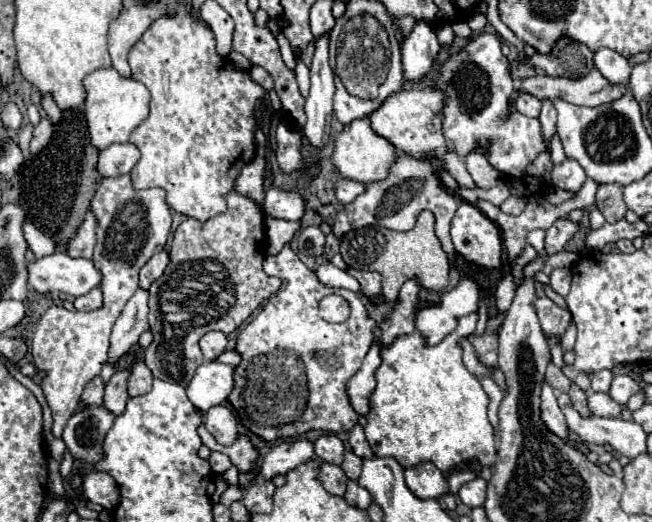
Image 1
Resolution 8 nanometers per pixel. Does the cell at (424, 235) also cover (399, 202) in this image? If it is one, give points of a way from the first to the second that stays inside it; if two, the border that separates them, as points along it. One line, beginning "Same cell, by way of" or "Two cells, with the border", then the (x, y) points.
Two cells, with the border (396, 231), (410, 231), (416, 225), (418, 214), (421, 214), (421, 211), (429, 210), (432, 213)

